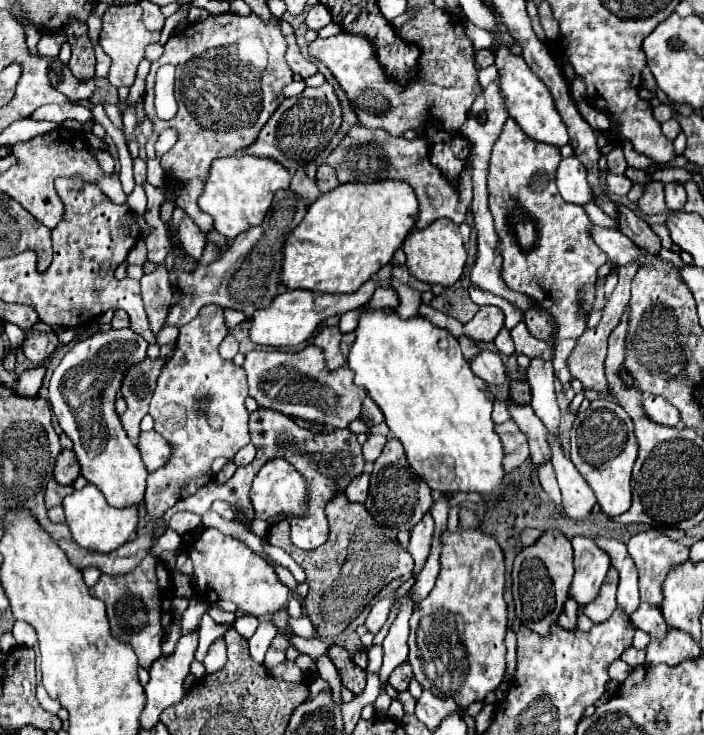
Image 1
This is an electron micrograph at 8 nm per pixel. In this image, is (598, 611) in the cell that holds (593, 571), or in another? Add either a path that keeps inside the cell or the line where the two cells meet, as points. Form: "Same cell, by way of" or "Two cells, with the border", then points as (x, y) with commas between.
Two cells, with the border (582, 612), (587, 604), (593, 603), (593, 600), (597, 599), (610, 565), (612, 565)

